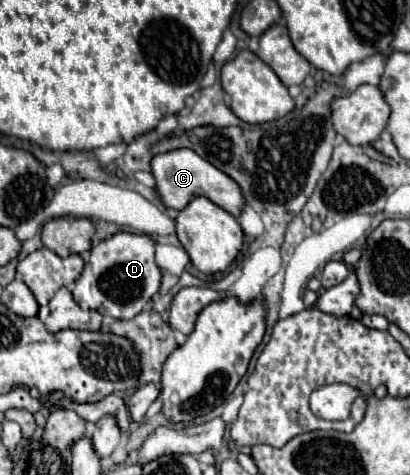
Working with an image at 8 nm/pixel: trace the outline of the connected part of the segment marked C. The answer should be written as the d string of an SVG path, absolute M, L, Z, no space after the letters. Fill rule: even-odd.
M175 149L169 153L155 155L151 161L151 169L157 181L157 193L169 209L185 209L189 201L193 201L199 195L211 199L215 205L223 207L235 217L239 217L239 213L245 207L245 197L243 197L241 187L227 173L219 171L209 161L201 159L193 149Z

